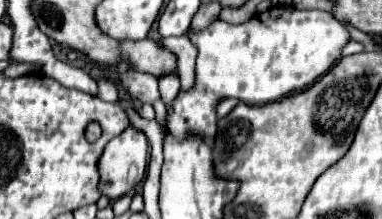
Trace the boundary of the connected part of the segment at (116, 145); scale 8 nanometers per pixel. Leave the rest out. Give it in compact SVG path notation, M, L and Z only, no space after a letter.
M133 125L111 139L99 161L101 193L113 201L129 193L145 177L147 153L147 137Z

